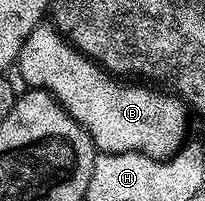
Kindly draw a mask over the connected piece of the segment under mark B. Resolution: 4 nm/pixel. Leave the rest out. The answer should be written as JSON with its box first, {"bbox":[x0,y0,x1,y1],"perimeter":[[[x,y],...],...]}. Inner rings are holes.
{"bbox":[16,25,189,159],"perimeter":[[[42,25],[34,29],[31,37],[27,37],[16,63],[23,71],[24,80],[28,86],[54,95],[64,107],[65,112],[92,137],[98,152],[114,155],[128,151],[142,151],[153,159],[168,159],[170,155],[177,154],[186,142],[185,126],[188,125],[189,119],[185,116],[185,111],[187,112],[185,100],[177,98],[172,93],[162,93],[160,90],[150,89],[145,85],[130,85],[110,75],[105,68],[100,67],[92,59],[88,59],[82,51],[75,50],[52,25]]]}

